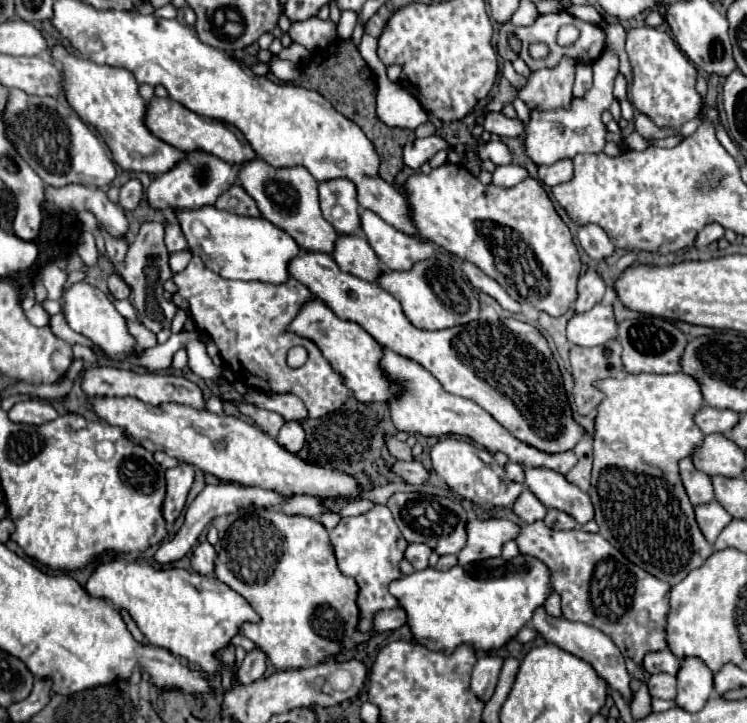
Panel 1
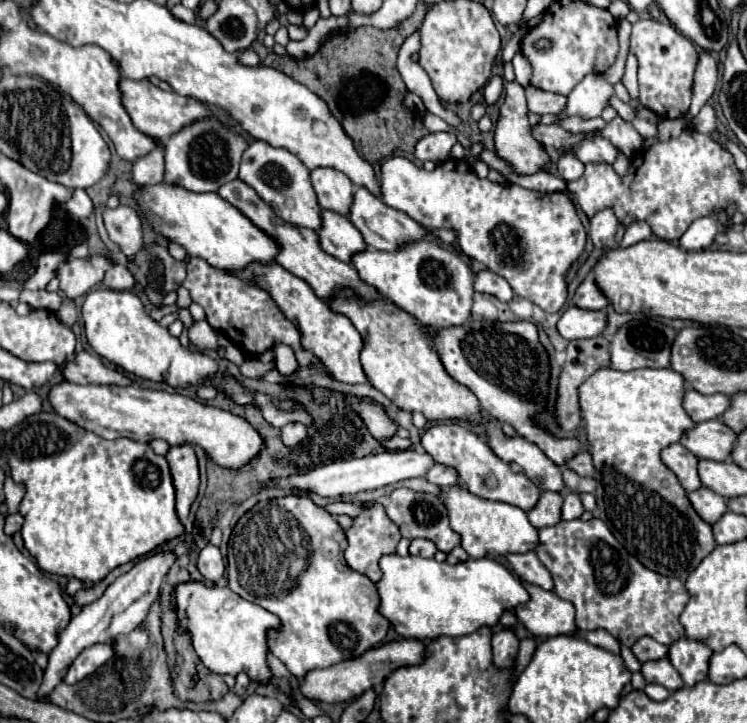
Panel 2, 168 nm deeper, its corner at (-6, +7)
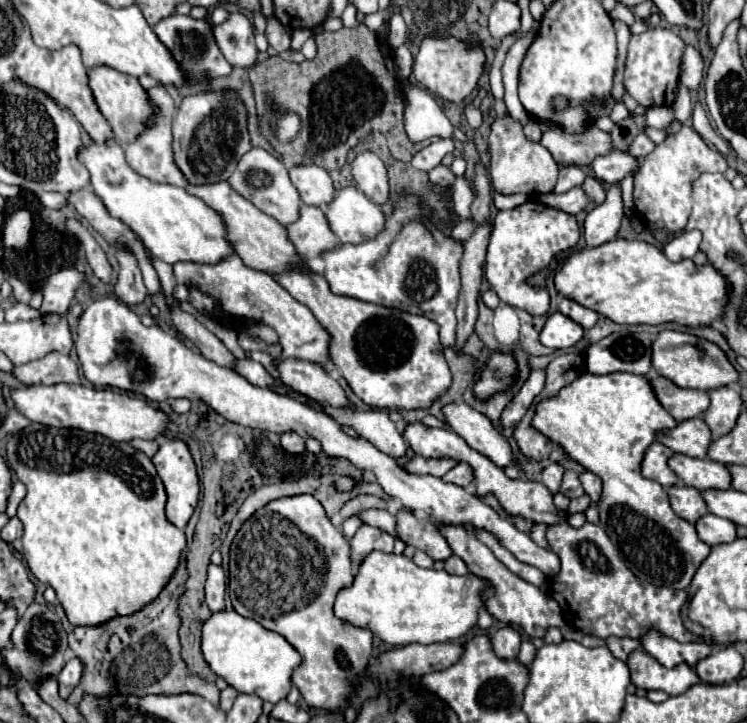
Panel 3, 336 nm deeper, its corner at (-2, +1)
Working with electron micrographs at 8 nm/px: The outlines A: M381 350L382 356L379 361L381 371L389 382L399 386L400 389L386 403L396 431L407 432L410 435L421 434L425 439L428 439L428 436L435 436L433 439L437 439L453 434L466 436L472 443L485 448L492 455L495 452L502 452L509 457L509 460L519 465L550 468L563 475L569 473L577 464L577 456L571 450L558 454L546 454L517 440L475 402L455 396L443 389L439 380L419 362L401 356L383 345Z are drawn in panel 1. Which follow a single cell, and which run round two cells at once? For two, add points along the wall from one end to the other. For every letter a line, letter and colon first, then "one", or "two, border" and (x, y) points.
A: one

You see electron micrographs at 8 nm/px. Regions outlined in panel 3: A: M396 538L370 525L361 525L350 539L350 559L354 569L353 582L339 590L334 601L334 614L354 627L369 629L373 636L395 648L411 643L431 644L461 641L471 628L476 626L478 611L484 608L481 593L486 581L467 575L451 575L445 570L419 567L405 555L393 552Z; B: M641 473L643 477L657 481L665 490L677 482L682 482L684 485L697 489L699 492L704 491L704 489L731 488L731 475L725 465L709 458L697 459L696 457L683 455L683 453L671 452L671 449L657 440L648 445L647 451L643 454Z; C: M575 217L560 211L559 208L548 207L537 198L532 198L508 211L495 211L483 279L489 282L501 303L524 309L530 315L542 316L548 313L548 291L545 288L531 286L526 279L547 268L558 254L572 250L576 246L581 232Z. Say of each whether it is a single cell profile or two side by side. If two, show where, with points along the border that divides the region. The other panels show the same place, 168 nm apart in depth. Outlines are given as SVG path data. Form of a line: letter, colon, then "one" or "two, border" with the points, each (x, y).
A: two, border (392, 552), (371, 550), (360, 561), (355, 570)
B: two, border (674, 453), (667, 460), (667, 464), (680, 481)
C: one

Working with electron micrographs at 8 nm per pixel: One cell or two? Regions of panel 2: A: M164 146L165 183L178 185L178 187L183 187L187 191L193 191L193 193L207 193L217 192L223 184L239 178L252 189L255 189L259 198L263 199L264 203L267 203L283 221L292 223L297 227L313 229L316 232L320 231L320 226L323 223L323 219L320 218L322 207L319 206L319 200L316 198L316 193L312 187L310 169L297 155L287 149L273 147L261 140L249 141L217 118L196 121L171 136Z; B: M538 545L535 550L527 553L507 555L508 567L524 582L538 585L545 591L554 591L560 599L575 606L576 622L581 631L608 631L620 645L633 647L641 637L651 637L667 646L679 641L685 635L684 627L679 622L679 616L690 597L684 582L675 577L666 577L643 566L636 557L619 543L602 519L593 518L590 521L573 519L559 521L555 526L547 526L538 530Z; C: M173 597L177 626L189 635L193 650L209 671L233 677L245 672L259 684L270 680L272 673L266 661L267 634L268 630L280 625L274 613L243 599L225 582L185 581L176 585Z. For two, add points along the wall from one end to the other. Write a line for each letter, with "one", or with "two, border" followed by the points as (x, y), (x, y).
A: two, border (249, 141), (242, 152), (238, 177)
B: two, border (534, 550), (538, 560), (553, 581), (553, 590)
C: one

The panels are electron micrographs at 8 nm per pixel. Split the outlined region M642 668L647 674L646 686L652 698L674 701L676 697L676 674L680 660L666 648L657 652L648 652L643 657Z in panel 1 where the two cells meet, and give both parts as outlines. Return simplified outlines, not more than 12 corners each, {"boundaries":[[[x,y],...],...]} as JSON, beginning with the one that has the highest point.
{"boundaries":[[[669,648],[648,652],[642,666],[647,676],[676,676],[680,660]],[[661,672],[646,678],[652,698],[674,701],[676,676]]]}

